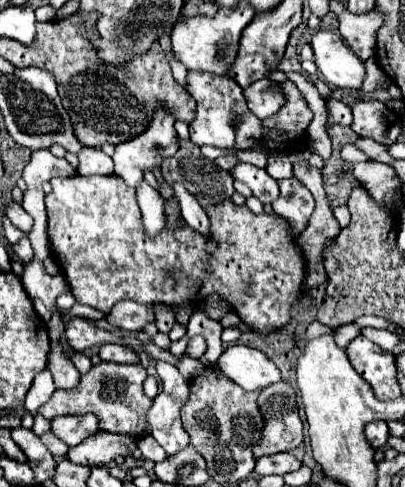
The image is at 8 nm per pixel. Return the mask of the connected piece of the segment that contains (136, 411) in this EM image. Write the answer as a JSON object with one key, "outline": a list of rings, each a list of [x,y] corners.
{"outline":[[[99,362],[91,366],[87,374],[81,374],[79,386],[73,390],[55,390],[51,400],[41,406],[41,414],[45,418],[65,416],[65,414],[95,414],[99,420],[99,428],[105,432],[115,432],[131,438],[143,438],[147,434],[147,410],[151,408],[151,398],[143,394],[143,382],[147,372],[141,364],[111,364]]]}

